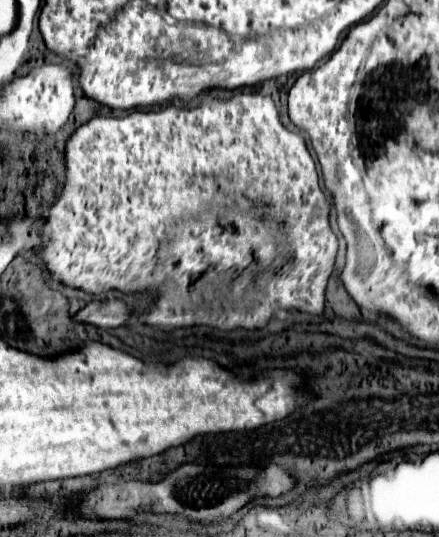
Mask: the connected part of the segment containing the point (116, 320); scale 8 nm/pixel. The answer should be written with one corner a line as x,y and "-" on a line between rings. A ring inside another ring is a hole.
90,302
78,314
74,322
86,322
98,328
118,328
128,318
128,306
124,302

